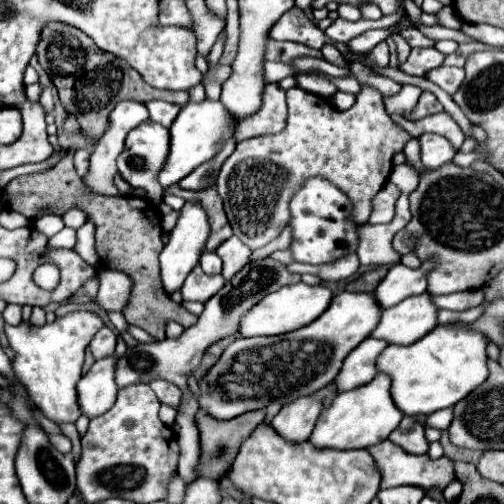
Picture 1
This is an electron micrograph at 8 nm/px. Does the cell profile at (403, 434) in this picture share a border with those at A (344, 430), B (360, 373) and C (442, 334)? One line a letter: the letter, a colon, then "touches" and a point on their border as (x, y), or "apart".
A: touches (396, 427)
B: apart
C: touches (412, 416)

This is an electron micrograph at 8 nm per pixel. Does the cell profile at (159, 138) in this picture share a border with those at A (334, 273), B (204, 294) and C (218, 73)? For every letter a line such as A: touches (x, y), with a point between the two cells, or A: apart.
A: apart
B: apart
C: apart

